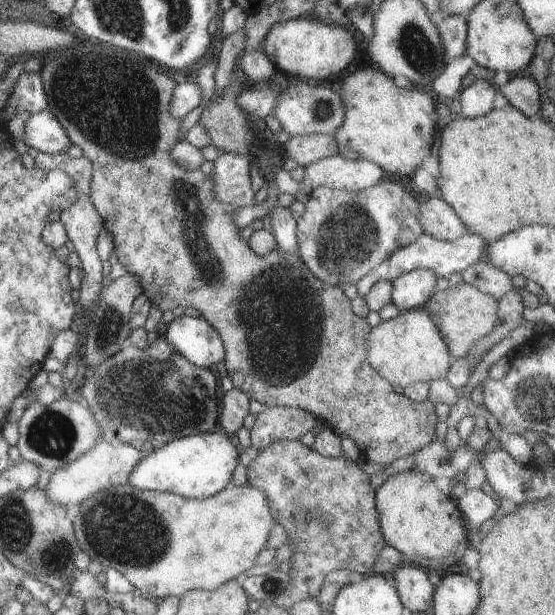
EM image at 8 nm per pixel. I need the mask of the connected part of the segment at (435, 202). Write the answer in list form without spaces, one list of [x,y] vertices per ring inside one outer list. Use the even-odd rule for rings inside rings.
[[[440,197],[419,200],[417,216],[423,232],[434,239],[450,241],[466,234],[464,224]]]

